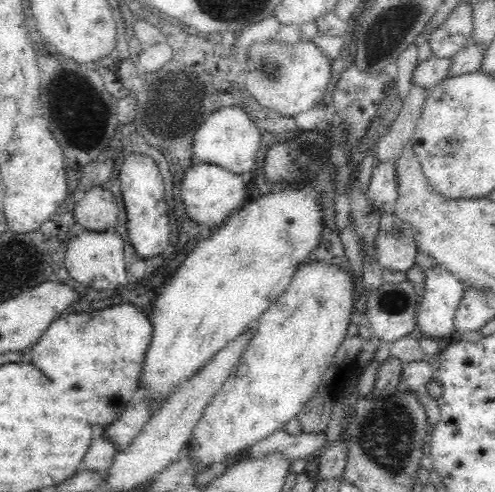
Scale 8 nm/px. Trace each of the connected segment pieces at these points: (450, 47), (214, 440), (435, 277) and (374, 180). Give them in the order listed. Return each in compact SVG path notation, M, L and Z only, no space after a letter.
M458 3L446 20L428 36L432 56L451 58L472 39L472 5Z
M314 260L299 266L286 290L257 318L254 334L240 355L238 364L194 426L186 444L186 453L192 461L200 461L208 468L220 461L227 460L230 463L242 457L251 444L265 439L271 432L281 429L291 418L296 418L318 390L324 372L328 370L338 347L347 336L350 318L356 311L352 280L352 275L338 264L328 265Z
M438 264L425 272L424 293L416 308L416 327L422 337L450 336L455 331L453 322L466 285Z
M392 161L378 162L374 166L368 193L376 209L383 213L393 213L398 196L398 185Z

